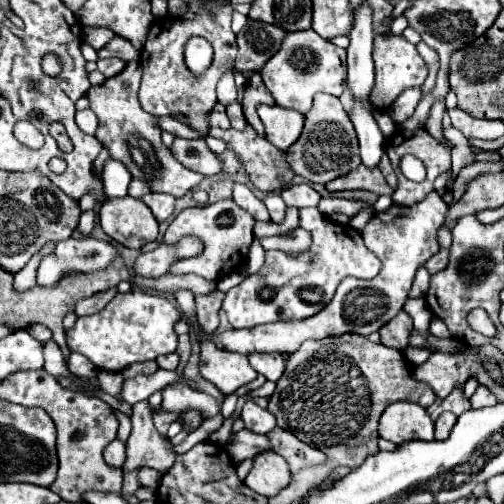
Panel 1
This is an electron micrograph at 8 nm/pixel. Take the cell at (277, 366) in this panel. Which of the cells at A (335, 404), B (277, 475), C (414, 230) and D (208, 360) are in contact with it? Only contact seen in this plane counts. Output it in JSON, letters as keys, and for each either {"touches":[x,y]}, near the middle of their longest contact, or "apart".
{"A":{"touches":[282,373]},"B":"apart","C":{"touches":[264,352]},"D":{"touches":[251,365]}}

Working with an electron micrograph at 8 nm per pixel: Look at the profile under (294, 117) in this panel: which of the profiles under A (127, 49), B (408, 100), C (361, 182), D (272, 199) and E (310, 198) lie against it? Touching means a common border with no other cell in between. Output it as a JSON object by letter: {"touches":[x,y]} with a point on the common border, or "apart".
{"A":"apart","B":"apart","C":"apart","D":"apart","E":"apart"}

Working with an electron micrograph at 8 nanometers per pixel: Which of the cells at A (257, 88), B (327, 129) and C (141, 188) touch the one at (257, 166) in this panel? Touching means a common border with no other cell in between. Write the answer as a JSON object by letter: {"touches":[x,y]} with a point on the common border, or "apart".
{"A":{"touches":[254,130]},"B":{"touches":[288,163]},"C":"apart"}

